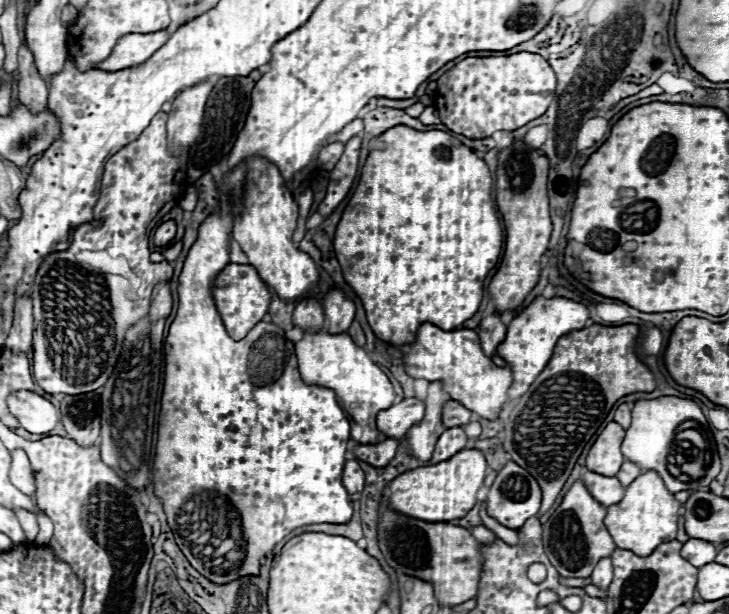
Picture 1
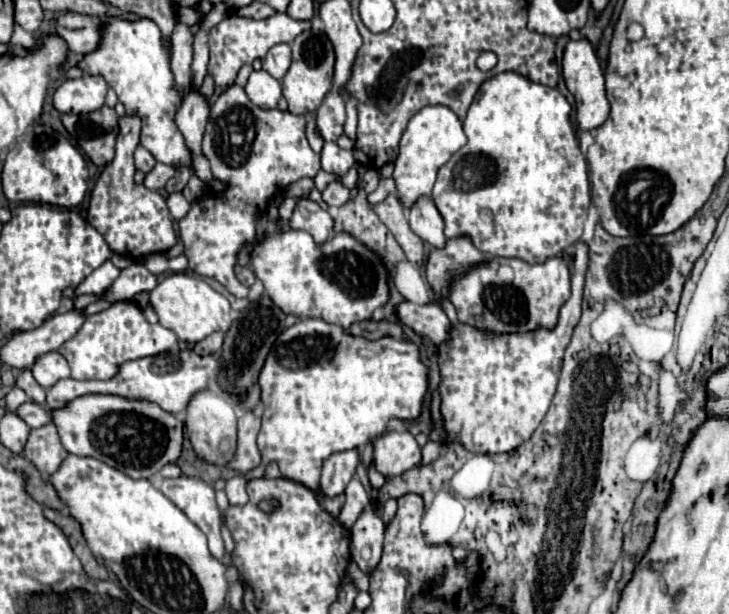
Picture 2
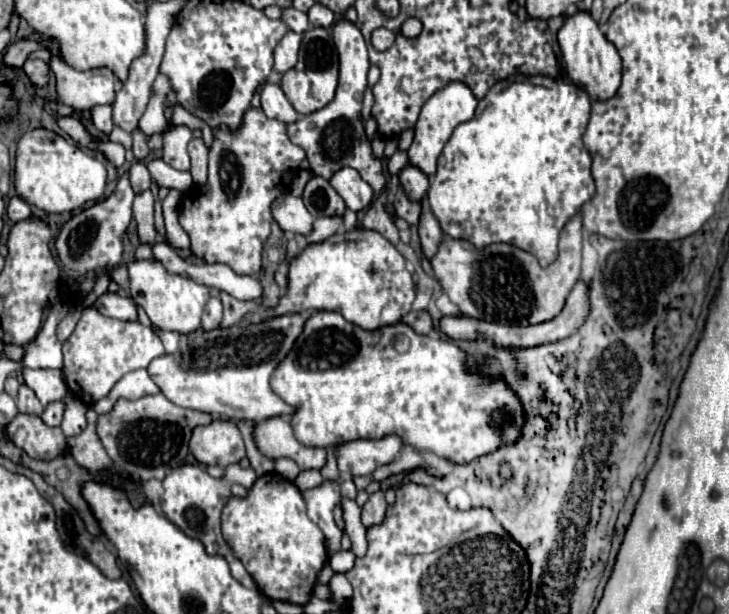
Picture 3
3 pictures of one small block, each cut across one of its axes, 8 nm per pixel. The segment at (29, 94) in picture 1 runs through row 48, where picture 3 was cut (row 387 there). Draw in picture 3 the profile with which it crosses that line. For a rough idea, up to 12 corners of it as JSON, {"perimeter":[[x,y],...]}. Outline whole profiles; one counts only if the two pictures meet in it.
{"perimeter":[[26,384],[20,386],[16,404],[24,414],[40,416],[44,406]]}

